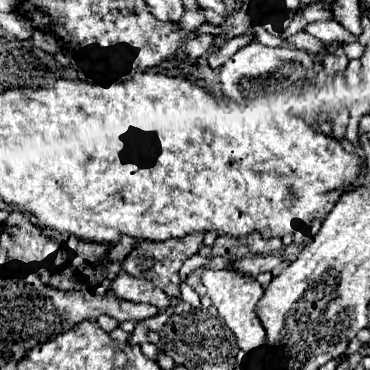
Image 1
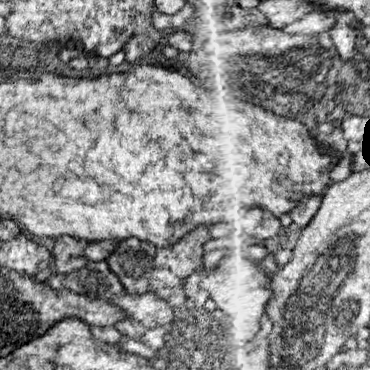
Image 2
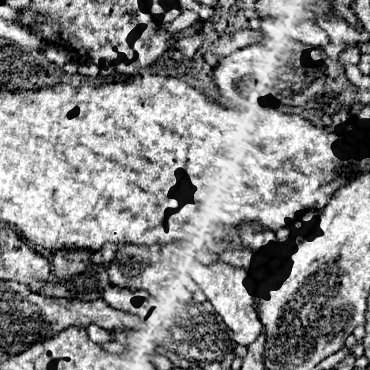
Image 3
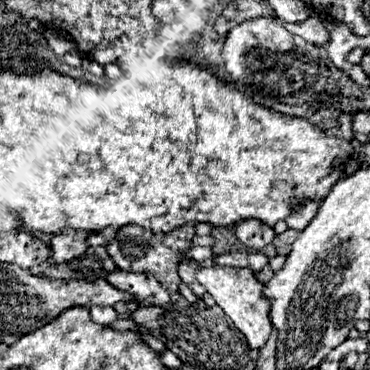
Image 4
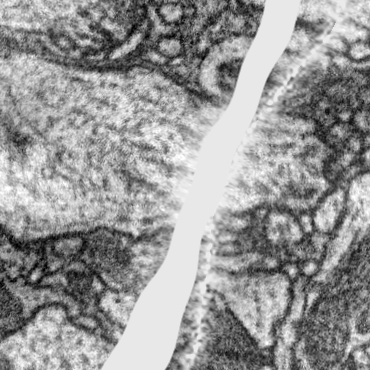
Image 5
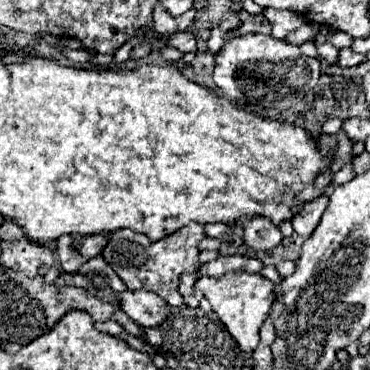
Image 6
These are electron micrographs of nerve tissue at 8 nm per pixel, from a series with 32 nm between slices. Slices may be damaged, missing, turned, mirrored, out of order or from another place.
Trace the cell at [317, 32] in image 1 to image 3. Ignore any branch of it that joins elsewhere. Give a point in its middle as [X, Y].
[342, 36]

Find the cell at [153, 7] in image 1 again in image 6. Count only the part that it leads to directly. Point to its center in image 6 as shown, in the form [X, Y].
[176, 6]

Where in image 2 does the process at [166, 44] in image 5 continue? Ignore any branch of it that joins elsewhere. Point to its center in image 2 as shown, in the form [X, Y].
[182, 41]

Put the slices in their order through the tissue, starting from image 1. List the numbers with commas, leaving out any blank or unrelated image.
1, 3, 4, 2, 6, 5

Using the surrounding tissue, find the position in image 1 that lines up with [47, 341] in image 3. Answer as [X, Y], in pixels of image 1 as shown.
[61, 335]

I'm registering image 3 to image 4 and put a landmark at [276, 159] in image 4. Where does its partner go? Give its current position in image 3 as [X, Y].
[278, 157]

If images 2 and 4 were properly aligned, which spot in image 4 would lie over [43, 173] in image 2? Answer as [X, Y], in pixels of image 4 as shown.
[47, 165]

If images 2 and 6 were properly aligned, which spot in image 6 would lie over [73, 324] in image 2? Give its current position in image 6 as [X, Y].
[78, 320]

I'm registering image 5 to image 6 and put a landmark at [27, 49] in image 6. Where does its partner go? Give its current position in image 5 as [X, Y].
[12, 45]

